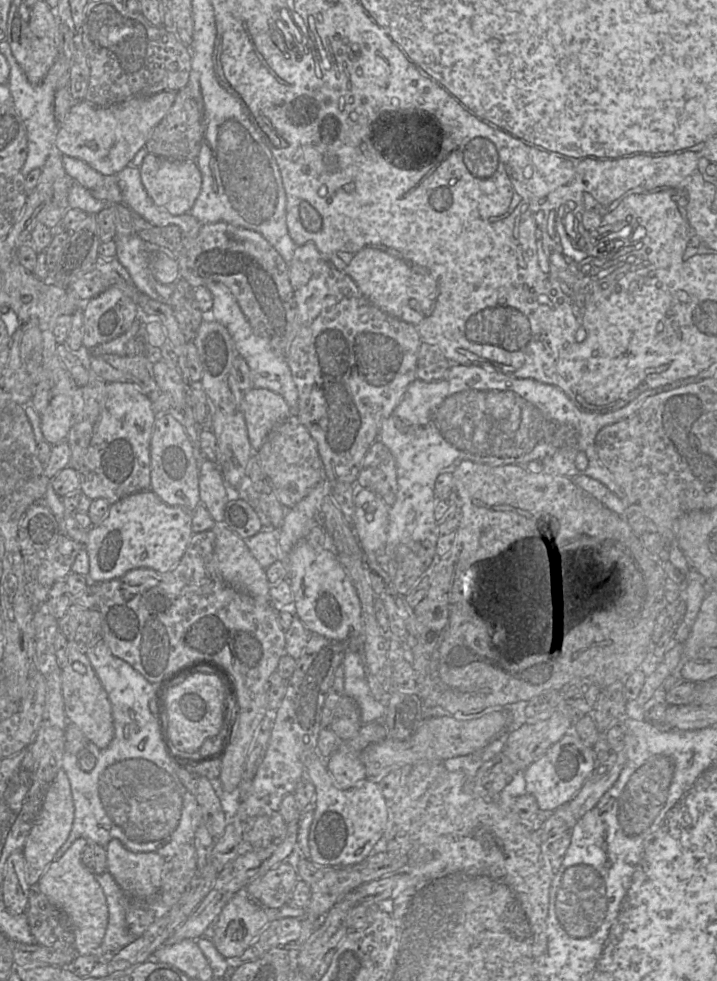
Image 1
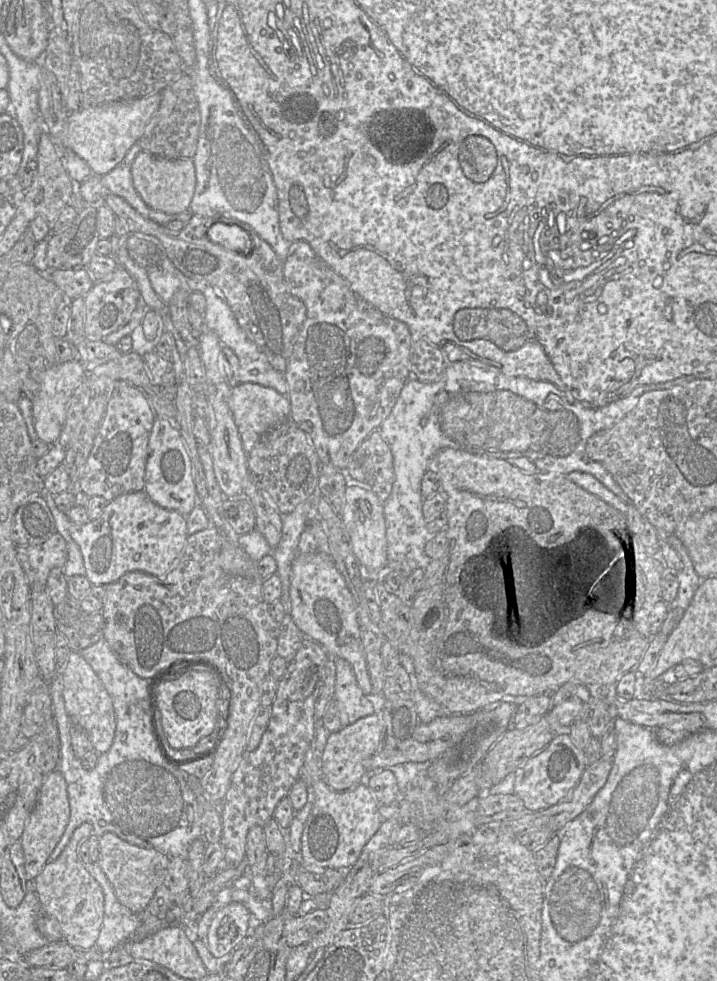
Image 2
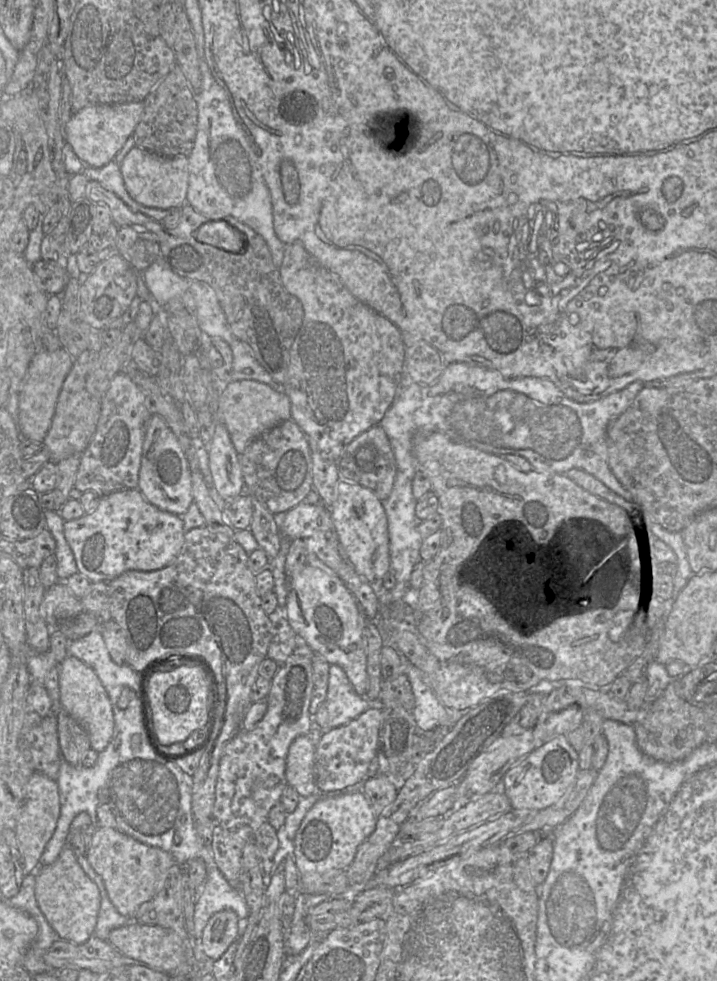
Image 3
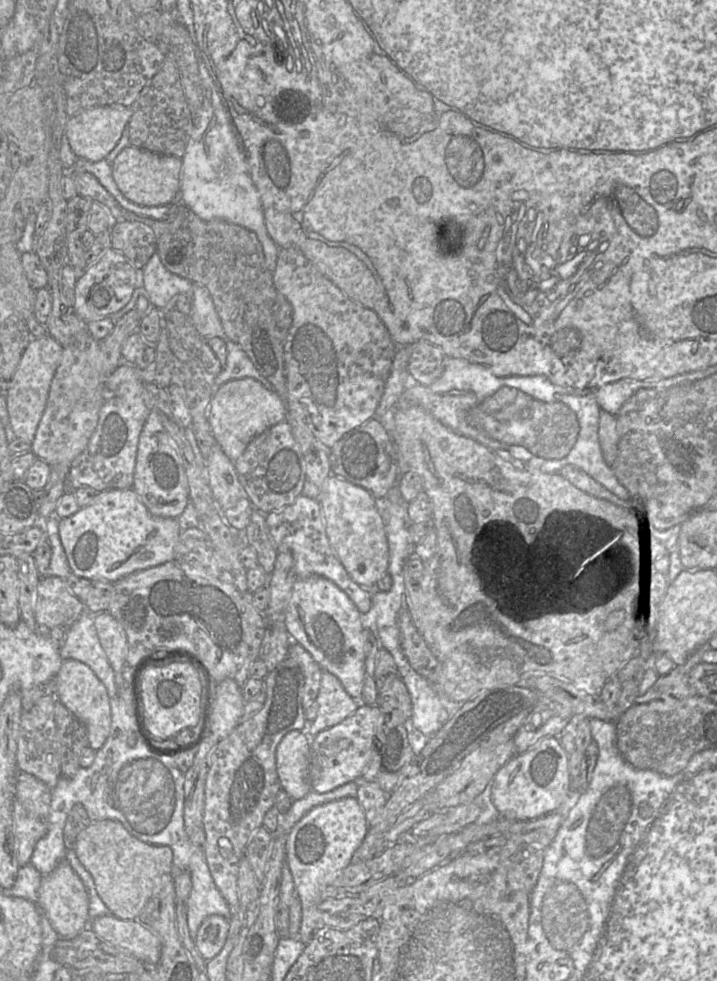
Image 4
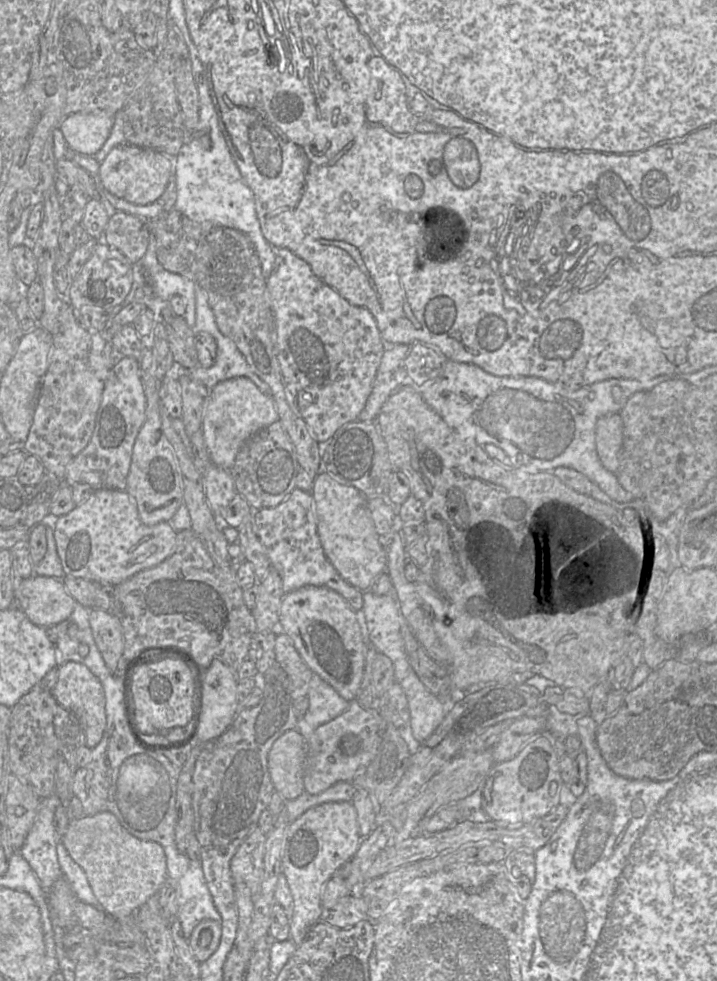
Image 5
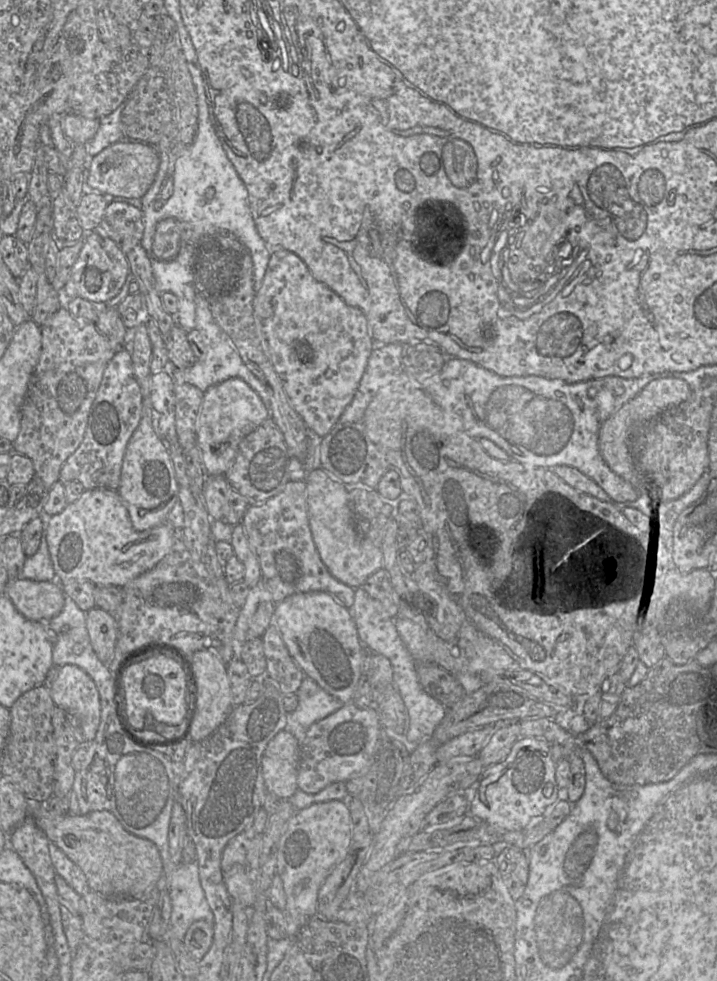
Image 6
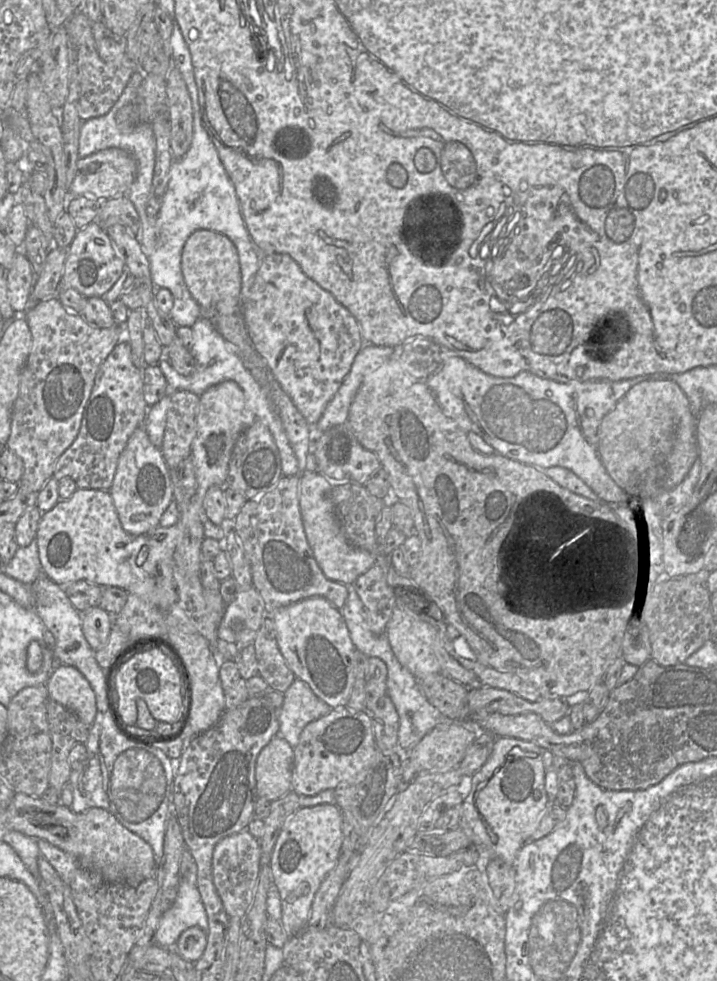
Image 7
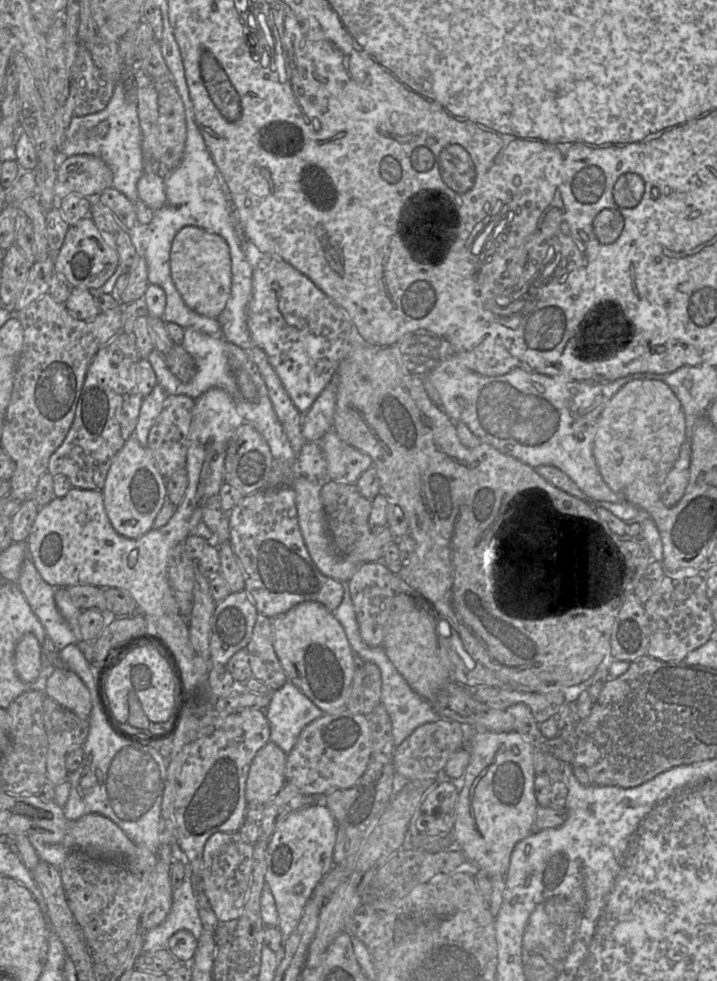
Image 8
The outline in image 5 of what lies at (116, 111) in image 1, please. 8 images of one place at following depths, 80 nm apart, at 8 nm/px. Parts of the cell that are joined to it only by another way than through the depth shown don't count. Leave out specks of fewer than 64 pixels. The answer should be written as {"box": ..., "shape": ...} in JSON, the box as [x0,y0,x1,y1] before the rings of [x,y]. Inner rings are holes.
{"box":[59,112,114,156],"shape":[[[107,112],[75,113],[64,117],[59,128],[72,151],[93,156],[108,139],[114,117]]]}

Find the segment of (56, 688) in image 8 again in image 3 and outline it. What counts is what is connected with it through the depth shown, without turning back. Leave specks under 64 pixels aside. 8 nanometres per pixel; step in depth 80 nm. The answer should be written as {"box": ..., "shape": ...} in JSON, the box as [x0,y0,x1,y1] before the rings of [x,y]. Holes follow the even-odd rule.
{"box":[59,656,114,750],"shape":[[[67,656],[59,673],[60,702],[63,710],[86,731],[91,749],[105,750],[114,733],[114,715],[105,688],[91,667],[75,656]]]}

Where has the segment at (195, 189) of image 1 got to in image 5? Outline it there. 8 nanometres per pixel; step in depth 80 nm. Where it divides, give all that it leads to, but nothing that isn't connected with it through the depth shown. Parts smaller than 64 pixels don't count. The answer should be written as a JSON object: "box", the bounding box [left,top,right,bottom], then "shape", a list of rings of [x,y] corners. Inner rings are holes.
{"box":[99,142,174,205],"shape":[[[126,142],[114,147],[100,163],[99,168],[101,183],[107,191],[137,205],[157,201],[165,192],[172,174],[174,174],[174,158]]]}

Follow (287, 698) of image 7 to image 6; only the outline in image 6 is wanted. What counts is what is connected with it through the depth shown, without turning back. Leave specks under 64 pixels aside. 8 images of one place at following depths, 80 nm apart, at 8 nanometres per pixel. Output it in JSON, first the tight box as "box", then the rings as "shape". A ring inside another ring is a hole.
{"box":[284,676,344,745],"shape":[[[305,676],[295,695],[298,698],[298,706],[294,711],[287,713],[284,730],[293,734],[301,745],[312,724],[336,712],[344,704],[308,676]]]}

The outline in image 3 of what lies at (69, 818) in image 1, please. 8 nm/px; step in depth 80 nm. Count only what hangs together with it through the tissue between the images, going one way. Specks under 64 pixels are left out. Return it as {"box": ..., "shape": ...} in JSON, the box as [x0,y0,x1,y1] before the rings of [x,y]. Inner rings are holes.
{"box":[14,772,60,875],"shape":[[[35,772],[26,784],[25,801],[14,828],[24,875],[38,872],[40,857],[55,832],[59,816],[60,797],[57,780]]]}

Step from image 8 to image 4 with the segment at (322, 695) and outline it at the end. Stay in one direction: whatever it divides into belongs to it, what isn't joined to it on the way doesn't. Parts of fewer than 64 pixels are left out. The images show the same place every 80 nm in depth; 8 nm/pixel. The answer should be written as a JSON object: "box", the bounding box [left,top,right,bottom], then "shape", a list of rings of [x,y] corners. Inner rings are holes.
{"box":[284,576,364,701],"shape":[[[321,576],[298,578],[284,612],[284,623],[291,637],[303,646],[323,671],[336,676],[355,701],[361,701],[364,685],[364,628],[361,613],[347,594]]]}

